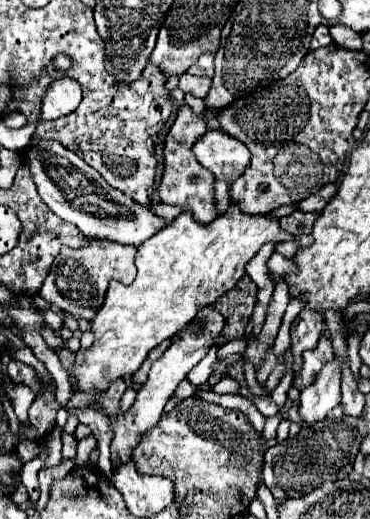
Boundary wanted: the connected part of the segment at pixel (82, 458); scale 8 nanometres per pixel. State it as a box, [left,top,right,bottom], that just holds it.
[74,437,96,467]

